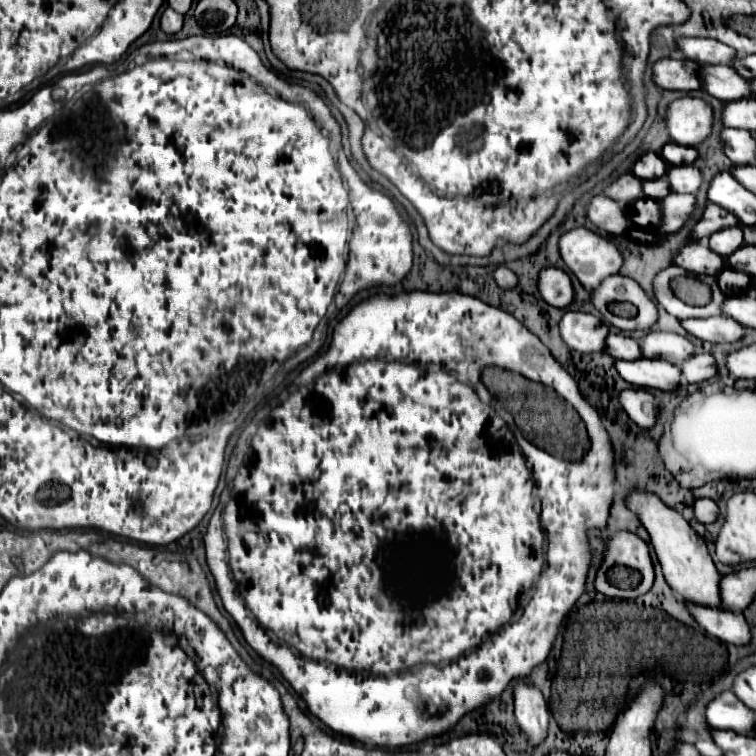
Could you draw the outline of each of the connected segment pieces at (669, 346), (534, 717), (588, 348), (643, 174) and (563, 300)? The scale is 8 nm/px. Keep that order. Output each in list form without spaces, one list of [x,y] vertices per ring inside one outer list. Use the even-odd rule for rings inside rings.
[[[651,331],[645,335],[641,349],[647,359],[663,359],[673,365],[681,365],[695,353],[695,343],[689,341],[683,335],[677,333],[665,333],[665,331]]]
[[[519,681],[515,685],[515,717],[529,745],[541,745],[545,741],[549,707],[543,695],[525,681]]]
[[[567,311],[559,323],[563,341],[579,353],[597,353],[605,351],[605,339],[609,327],[591,313]]]
[[[647,153],[643,159],[639,159],[633,165],[633,173],[645,181],[663,177],[663,173],[667,173],[667,169],[669,169],[669,165],[657,153]]]
[[[547,267],[541,271],[539,291],[549,305],[559,309],[569,307],[571,301],[575,299],[575,291],[573,291],[569,275],[557,267]]]

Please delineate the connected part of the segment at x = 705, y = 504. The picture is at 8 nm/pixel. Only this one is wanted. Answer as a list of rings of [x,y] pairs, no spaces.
[[[697,499],[695,501],[695,517],[701,523],[713,523],[719,517],[719,507],[713,499]]]

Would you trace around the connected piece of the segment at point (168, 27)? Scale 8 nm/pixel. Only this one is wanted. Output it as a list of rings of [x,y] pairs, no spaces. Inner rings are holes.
[[[167,7],[165,13],[161,15],[161,29],[167,35],[175,35],[177,31],[181,31],[181,27],[183,27],[183,15],[179,15],[177,11],[173,11],[171,7]]]

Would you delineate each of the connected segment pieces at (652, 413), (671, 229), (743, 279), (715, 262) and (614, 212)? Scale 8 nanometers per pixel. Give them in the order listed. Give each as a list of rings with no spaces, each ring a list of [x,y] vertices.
[[[625,389],[619,395],[619,401],[631,421],[635,421],[641,429],[651,429],[659,415],[659,401],[645,389]]]
[[[669,195],[661,201],[663,211],[663,223],[659,227],[659,233],[677,233],[693,215],[695,211],[695,195]]]
[[[725,269],[719,273],[719,287],[723,289],[725,295],[735,295],[751,289],[753,277],[747,277],[747,273],[739,273],[735,269]]]
[[[705,241],[685,245],[681,253],[675,255],[673,263],[697,275],[717,275],[719,269],[727,267],[725,257],[713,253]]]
[[[599,195],[591,201],[587,215],[599,229],[611,235],[623,235],[631,227],[631,221],[627,221],[625,209],[617,201],[611,201],[605,195]]]

